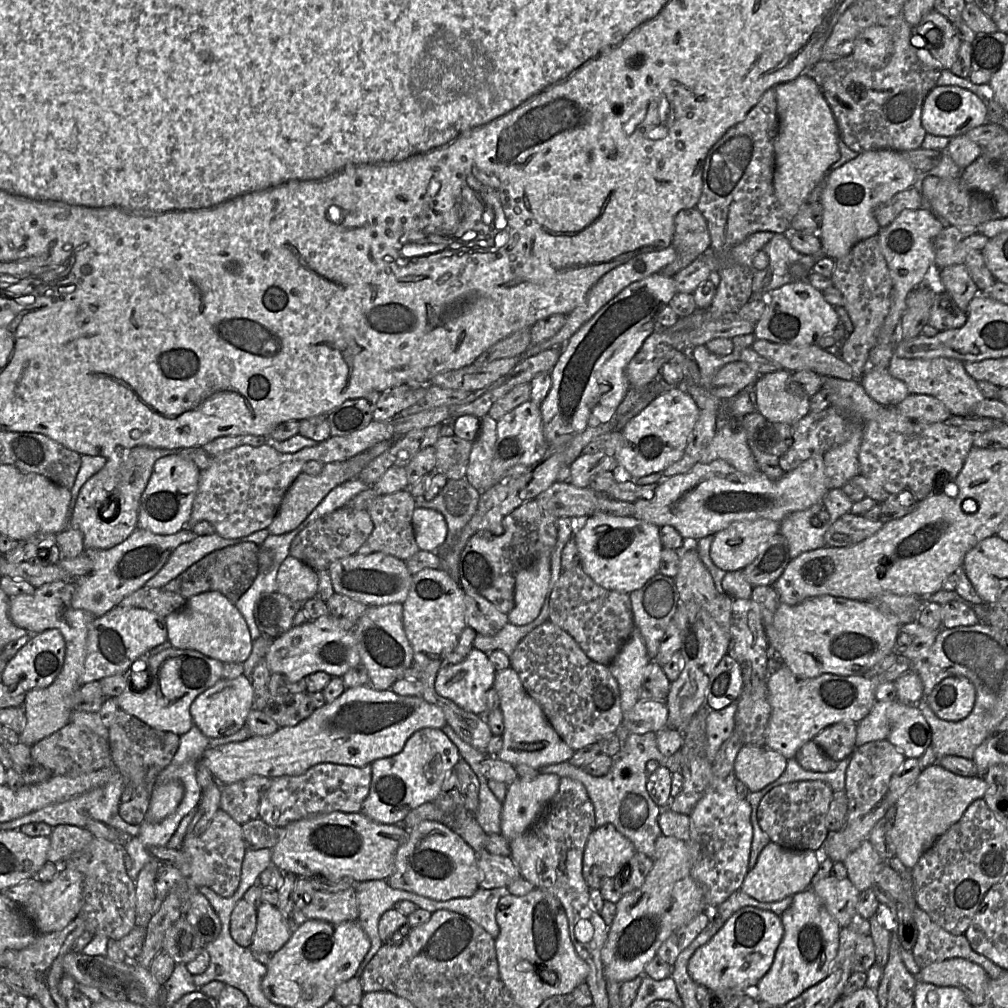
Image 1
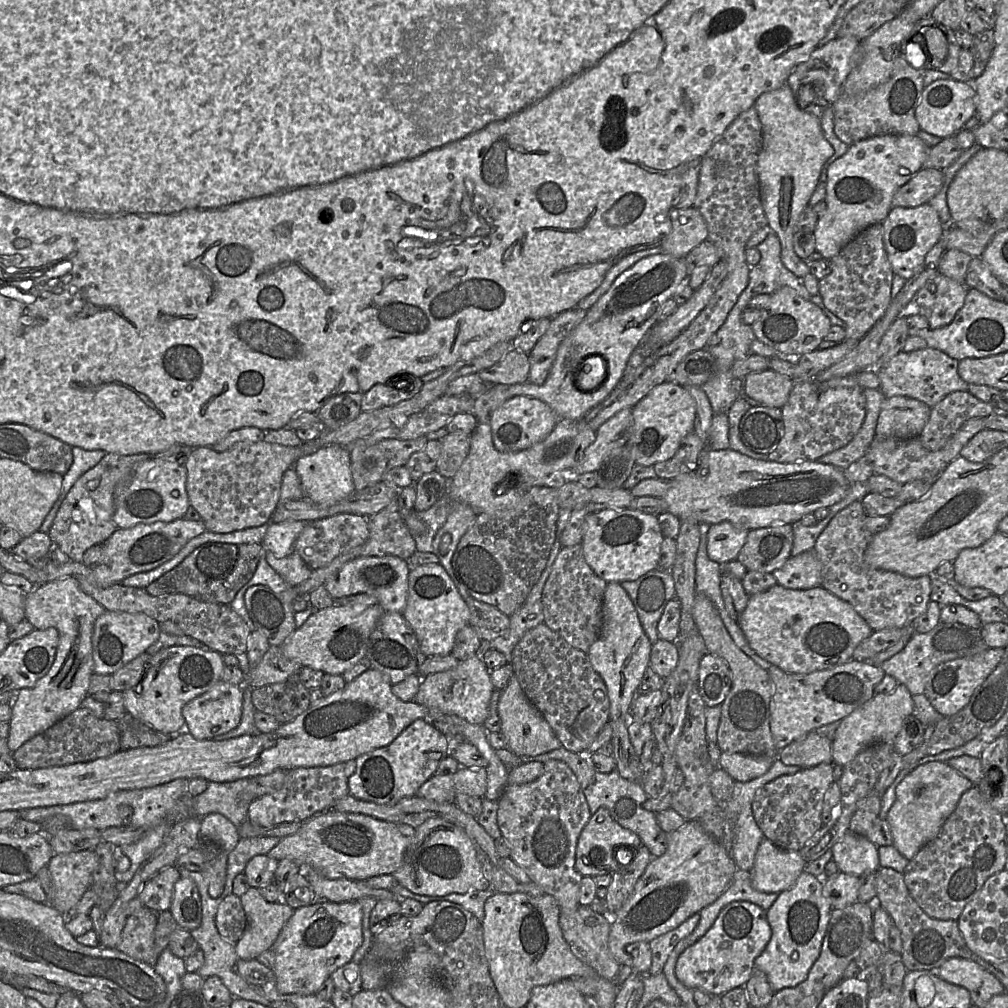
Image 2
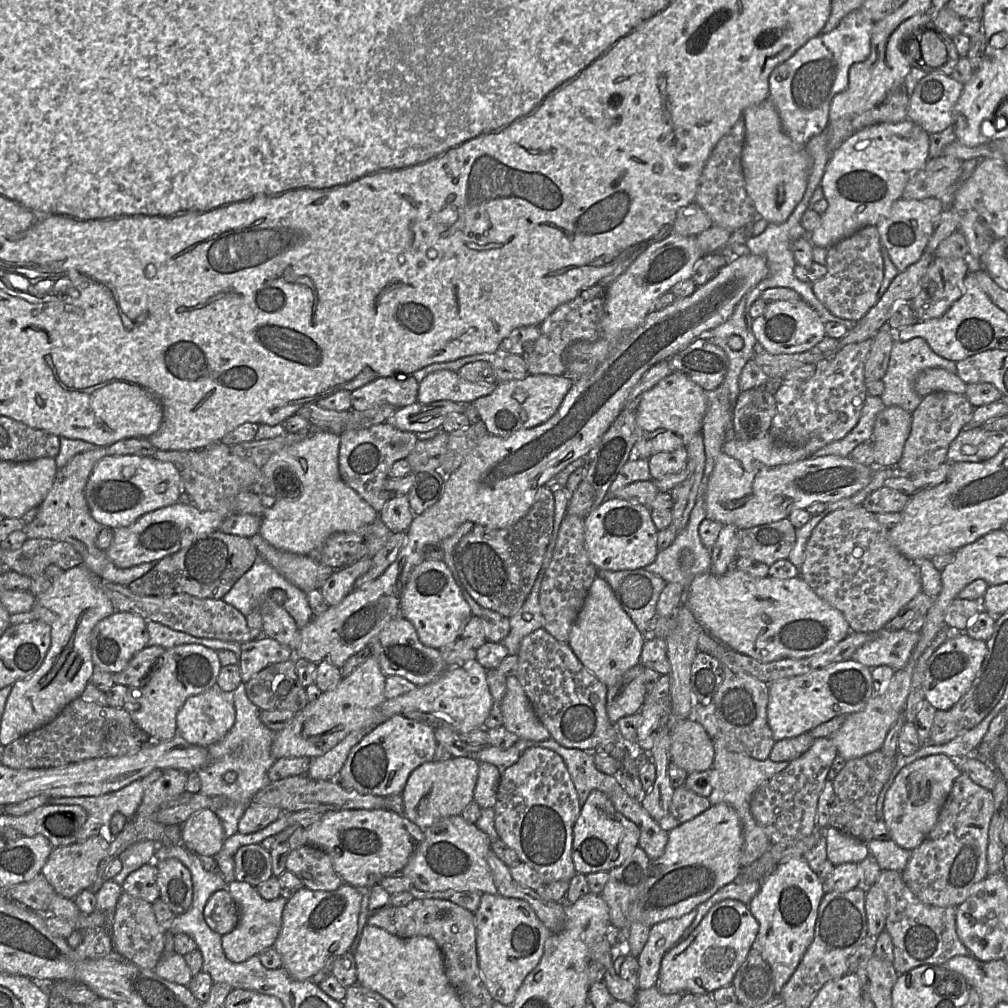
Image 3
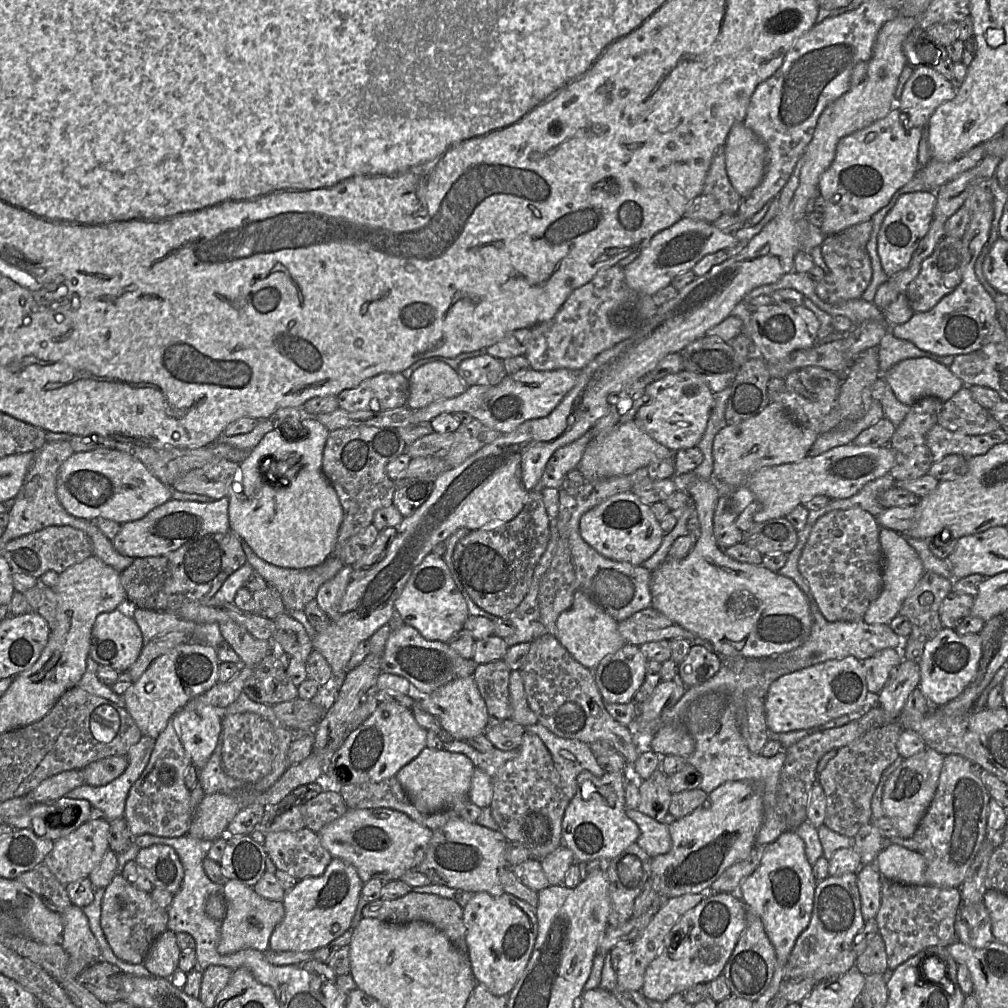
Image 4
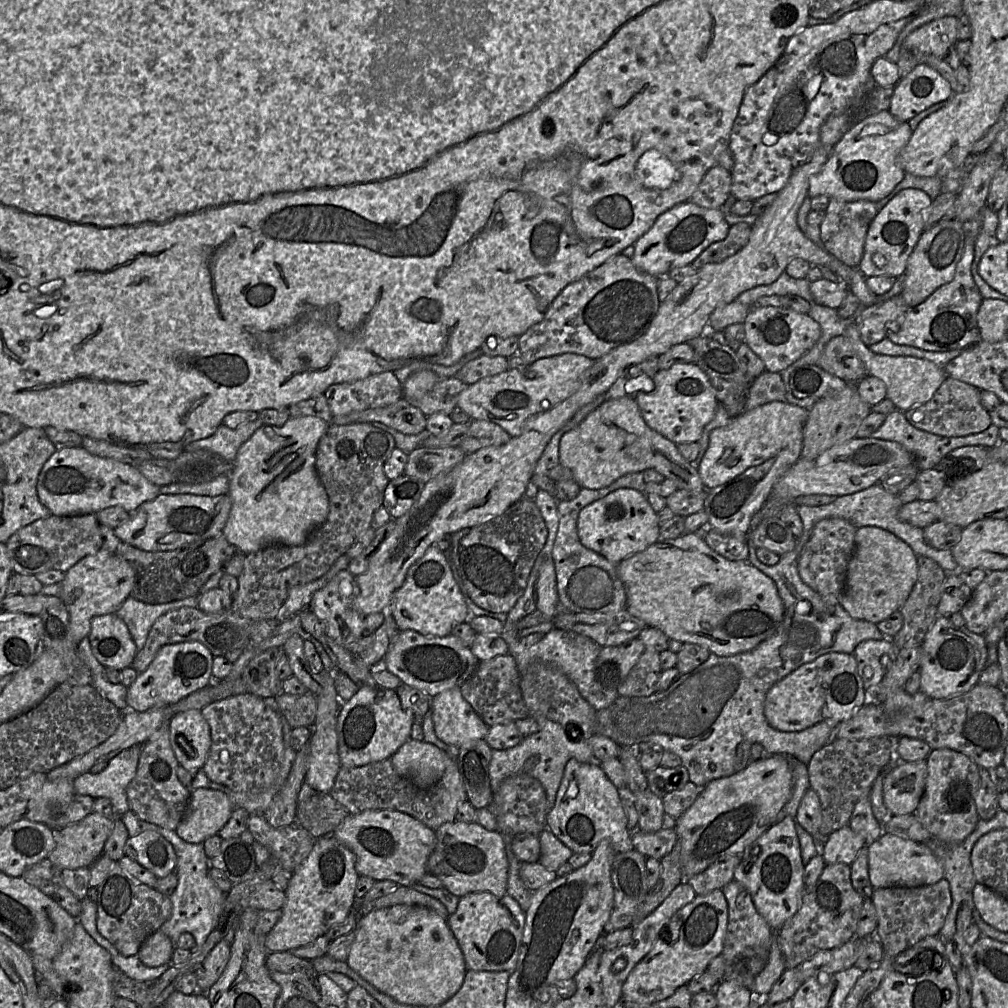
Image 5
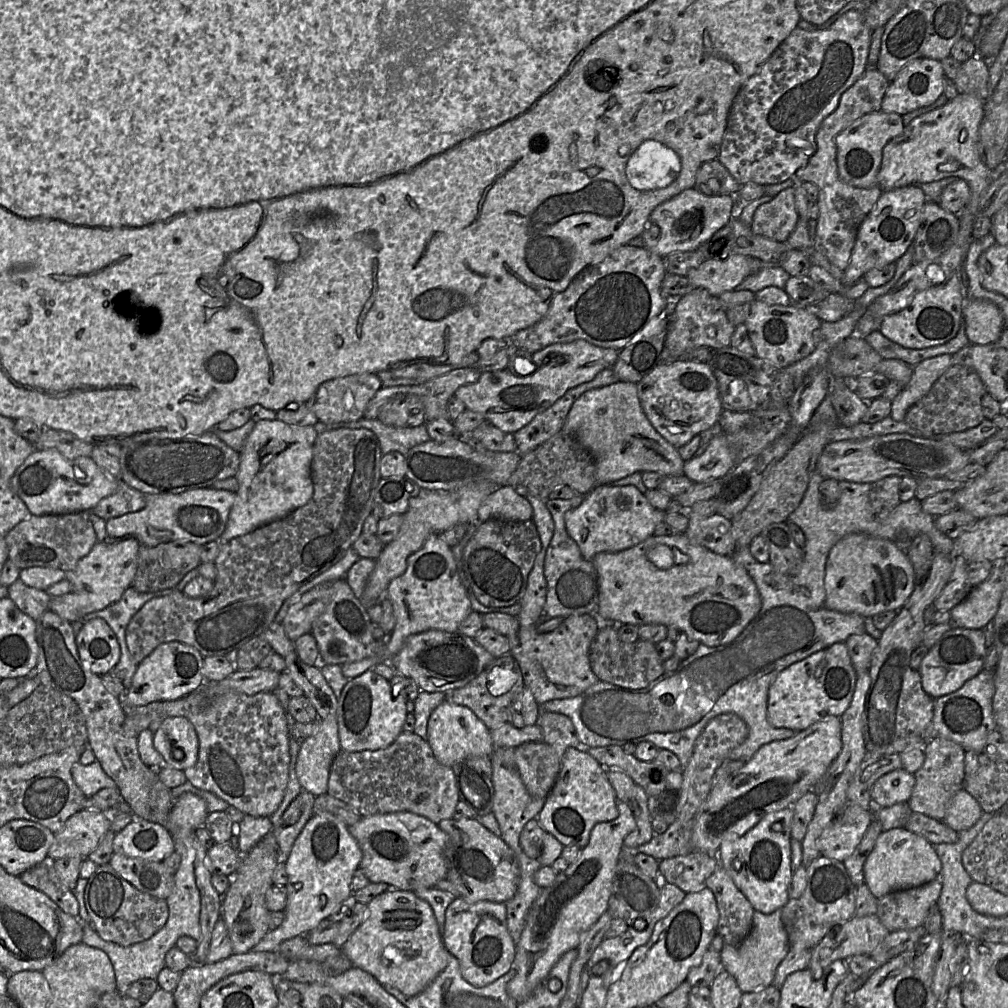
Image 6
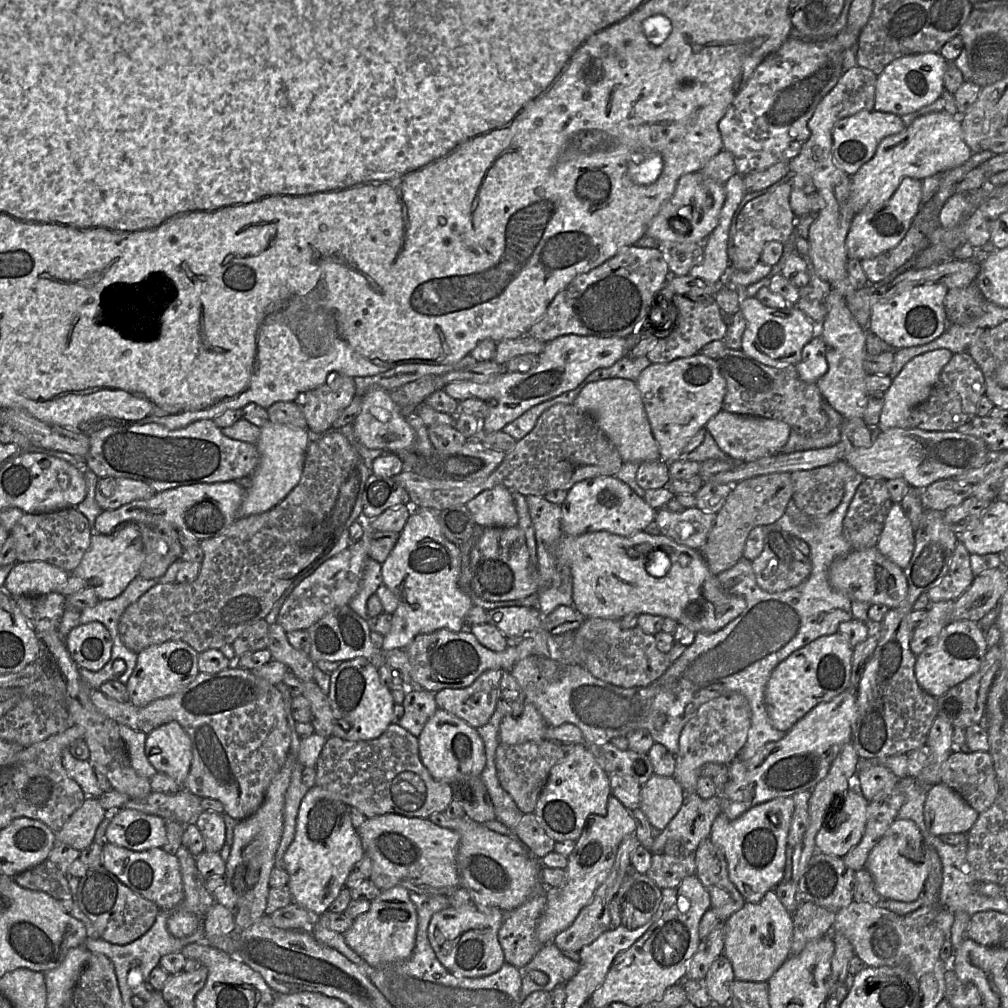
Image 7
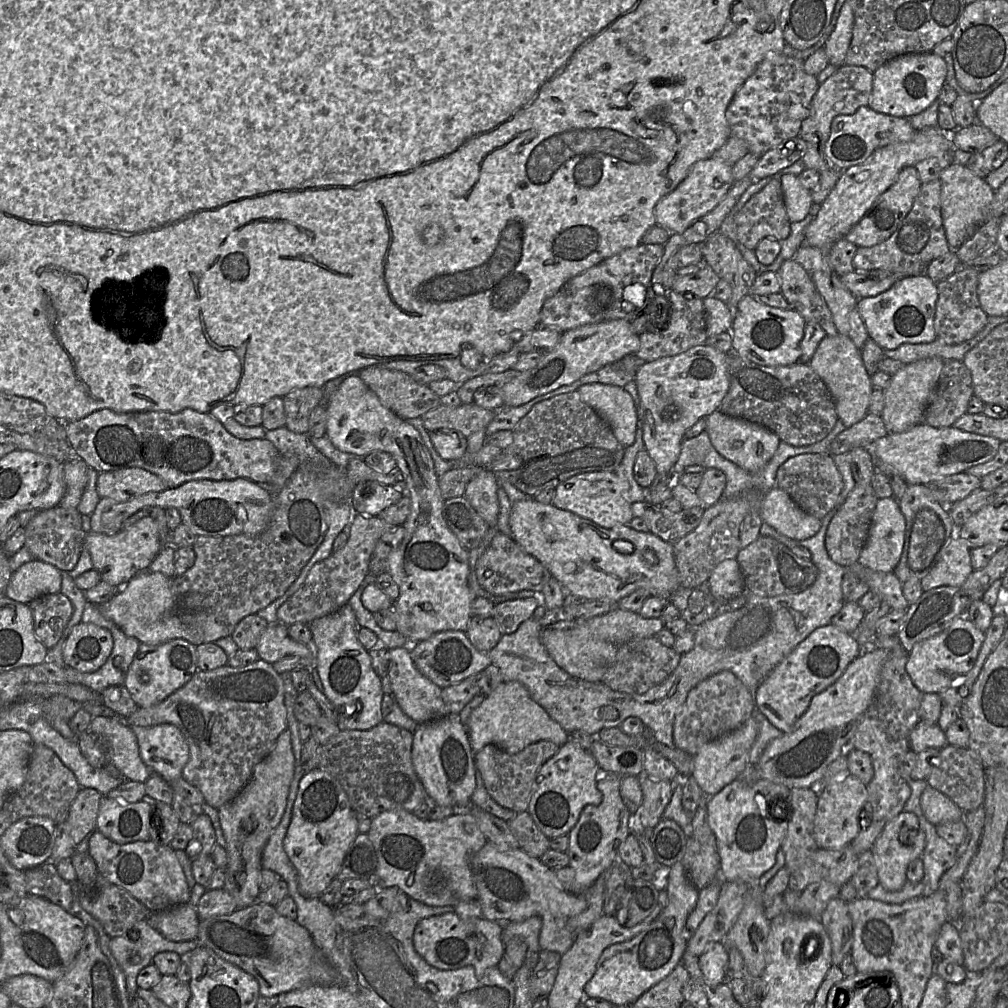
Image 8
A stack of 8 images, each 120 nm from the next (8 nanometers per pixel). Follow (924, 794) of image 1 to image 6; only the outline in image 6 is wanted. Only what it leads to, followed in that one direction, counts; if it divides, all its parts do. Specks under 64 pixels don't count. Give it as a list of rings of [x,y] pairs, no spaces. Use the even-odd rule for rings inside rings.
[[[903,768],[881,776],[873,785],[871,799],[879,806],[889,807],[908,802],[915,786],[915,776]]]

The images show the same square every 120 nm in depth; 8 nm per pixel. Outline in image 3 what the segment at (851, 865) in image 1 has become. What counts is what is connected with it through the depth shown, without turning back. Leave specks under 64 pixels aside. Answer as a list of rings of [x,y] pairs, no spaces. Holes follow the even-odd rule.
[[[830,825],[822,830],[822,834],[826,840],[827,858],[834,866],[859,864],[870,855],[867,843],[841,833]]]

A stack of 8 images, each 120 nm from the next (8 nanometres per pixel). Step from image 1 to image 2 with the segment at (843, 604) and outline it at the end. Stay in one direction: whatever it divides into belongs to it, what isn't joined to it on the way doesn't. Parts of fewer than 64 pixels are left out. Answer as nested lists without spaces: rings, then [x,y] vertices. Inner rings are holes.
[[[778,583],[764,592],[750,595],[747,606],[739,615],[737,623],[747,643],[758,656],[791,674],[809,674],[853,660],[855,648],[873,632],[849,603],[821,586],[795,590],[785,588]]]

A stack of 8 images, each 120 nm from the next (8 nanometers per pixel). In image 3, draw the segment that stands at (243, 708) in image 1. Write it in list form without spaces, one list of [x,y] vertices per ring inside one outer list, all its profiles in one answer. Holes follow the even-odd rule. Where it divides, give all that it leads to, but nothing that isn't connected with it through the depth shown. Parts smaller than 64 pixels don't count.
[[[213,687],[186,700],[177,714],[177,734],[190,744],[208,747],[220,741],[234,722],[231,694]]]

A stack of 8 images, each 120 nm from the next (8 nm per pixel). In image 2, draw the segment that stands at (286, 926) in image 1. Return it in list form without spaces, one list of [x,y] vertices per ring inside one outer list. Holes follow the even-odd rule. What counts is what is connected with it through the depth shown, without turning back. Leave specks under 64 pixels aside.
[[[250,887],[241,897],[247,925],[242,937],[235,943],[235,951],[243,960],[256,959],[262,952],[271,950],[294,909],[285,902],[267,902],[257,888]]]

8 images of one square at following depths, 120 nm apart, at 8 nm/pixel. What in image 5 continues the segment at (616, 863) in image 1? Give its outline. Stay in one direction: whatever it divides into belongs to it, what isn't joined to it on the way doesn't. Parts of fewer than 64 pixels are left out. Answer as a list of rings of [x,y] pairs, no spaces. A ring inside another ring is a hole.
[[[568,760],[554,806],[547,814],[547,829],[573,853],[592,853],[602,840],[608,840],[616,853],[634,849],[619,789],[597,763]]]

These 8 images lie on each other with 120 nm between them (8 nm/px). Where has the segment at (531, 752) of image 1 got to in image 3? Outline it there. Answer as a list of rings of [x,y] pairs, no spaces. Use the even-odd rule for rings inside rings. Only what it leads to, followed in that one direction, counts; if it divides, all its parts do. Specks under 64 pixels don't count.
[[[515,675],[506,679],[506,693],[501,702],[503,726],[519,739],[541,741],[551,738],[537,717],[530,700]]]

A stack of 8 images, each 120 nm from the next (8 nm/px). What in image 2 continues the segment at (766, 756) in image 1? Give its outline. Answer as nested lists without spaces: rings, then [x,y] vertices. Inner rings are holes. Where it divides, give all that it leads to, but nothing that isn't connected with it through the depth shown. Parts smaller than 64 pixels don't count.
[[[721,752],[718,767],[735,781],[748,782],[765,774],[776,758]]]

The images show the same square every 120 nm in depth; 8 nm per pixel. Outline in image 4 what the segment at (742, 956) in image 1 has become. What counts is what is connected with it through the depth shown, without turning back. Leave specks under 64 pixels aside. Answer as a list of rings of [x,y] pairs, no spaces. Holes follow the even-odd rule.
[[[721,892],[703,899],[684,913],[666,936],[657,957],[646,969],[640,992],[647,1000],[666,1001],[674,994],[683,993],[696,984],[708,984],[723,974],[724,967],[745,928],[746,906],[736,894]]]

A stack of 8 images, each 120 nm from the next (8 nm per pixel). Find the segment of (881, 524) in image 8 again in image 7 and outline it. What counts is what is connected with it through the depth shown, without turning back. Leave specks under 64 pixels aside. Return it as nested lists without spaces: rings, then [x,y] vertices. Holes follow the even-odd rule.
[[[900,503],[891,505],[875,547],[900,568],[909,564],[915,547],[914,528]]]

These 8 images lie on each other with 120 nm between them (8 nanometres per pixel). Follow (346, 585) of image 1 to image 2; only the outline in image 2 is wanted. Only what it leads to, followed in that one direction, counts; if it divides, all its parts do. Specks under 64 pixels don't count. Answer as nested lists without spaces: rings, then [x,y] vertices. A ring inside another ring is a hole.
[[[362,556],[346,562],[324,585],[333,600],[366,593],[374,596],[385,612],[399,612],[403,614],[406,605],[410,570],[408,561],[400,557]]]

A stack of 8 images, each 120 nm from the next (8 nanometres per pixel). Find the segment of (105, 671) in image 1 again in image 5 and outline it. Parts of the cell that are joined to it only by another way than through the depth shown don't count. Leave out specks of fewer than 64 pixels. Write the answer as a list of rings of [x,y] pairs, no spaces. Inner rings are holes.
[[[115,613],[94,617],[87,637],[93,656],[102,666],[115,670],[131,667],[138,650],[126,624]]]

